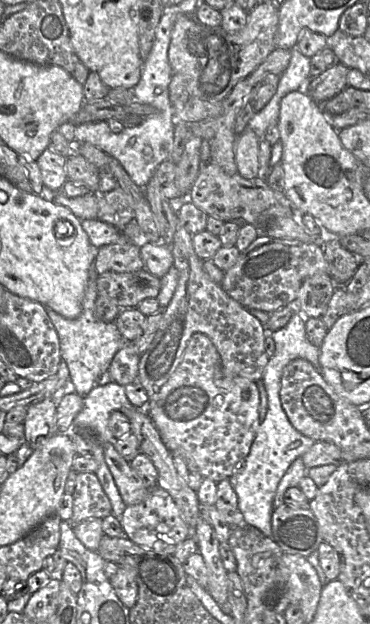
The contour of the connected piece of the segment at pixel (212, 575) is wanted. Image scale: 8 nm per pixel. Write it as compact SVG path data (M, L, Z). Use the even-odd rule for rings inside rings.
M201 515L191 538L197 544L198 550L181 563L183 569L206 589L219 605L222 605L228 597L228 571L221 559L217 535L211 524Z

